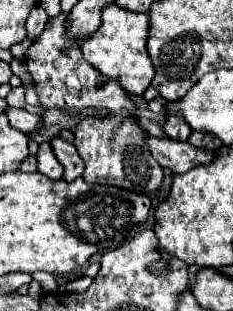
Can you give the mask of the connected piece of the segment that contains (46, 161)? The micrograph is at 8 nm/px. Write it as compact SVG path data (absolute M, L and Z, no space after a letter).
M41 143L39 145L39 153L37 153L37 163L39 163L39 173L49 177L49 179L61 179L63 177L63 165L55 159L53 149L49 143Z

